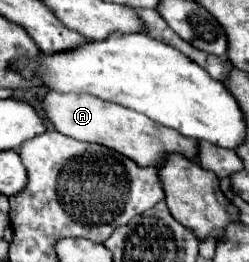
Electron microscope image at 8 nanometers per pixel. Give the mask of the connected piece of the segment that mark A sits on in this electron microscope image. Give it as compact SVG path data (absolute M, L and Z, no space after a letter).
M48 92L42 100L42 110L58 132L82 142L96 142L108 146L132 158L138 166L158 166L162 156L170 152L180 152L186 158L196 156L196 142L192 138L184 138L182 134L176 134L176 130L160 126L140 112L128 110L114 102L98 100L94 96Z

